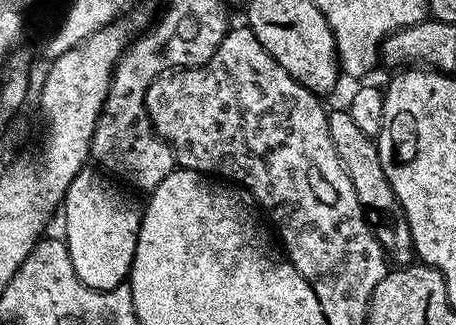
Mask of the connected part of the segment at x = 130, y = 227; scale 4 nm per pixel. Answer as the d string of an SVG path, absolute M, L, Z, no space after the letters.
M86 166L71 182L65 191L63 213L65 212L65 233L63 239L71 254L71 266L75 266L75 274L79 282L91 286L91 290L115 290L120 284L126 283L129 272L133 268L135 246L139 242L139 226L141 225L140 203L136 204L130 193L116 179L110 178L104 171L93 166Z

